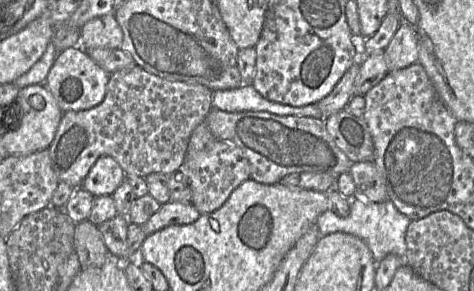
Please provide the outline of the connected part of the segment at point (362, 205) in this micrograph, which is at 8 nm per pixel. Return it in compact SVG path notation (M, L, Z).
M354 195L352 199L349 199L349 202L350 212L347 217L339 217L331 210L326 210L319 215L316 225L320 235L325 236L334 232L354 235L366 243L376 263L388 254L396 254L405 258L406 232L412 220L399 212L390 200L374 203Z

